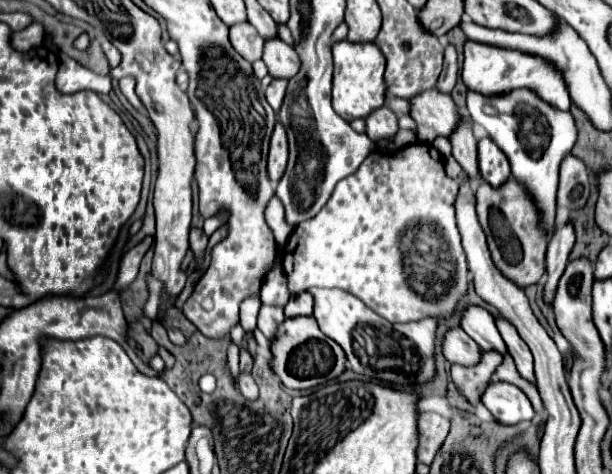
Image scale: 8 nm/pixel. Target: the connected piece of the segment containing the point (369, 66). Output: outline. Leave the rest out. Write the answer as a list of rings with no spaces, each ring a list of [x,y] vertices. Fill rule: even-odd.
[[[336,42],[332,46],[334,54],[334,84],[332,84],[332,108],[336,114],[352,122],[356,118],[366,118],[370,112],[378,110],[386,102],[386,58],[376,44],[348,44]]]

